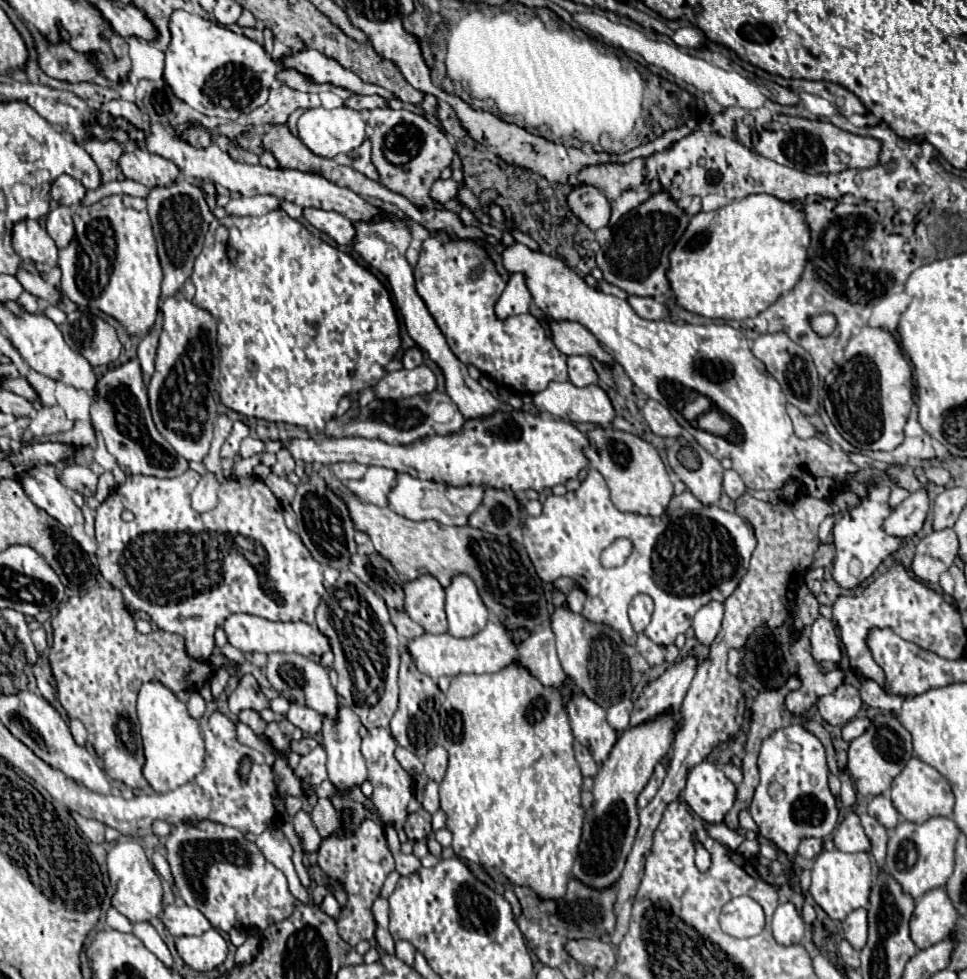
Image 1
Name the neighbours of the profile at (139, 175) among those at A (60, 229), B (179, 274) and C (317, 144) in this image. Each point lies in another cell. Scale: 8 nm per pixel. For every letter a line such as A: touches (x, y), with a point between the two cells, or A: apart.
A: apart
B: touches (166, 185)
C: apart

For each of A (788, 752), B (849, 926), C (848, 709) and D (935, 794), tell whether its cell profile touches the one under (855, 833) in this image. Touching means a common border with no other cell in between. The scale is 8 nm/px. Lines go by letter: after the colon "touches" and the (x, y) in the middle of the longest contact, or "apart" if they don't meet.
A: touches (836, 827)
B: apart
C: apart
D: apart

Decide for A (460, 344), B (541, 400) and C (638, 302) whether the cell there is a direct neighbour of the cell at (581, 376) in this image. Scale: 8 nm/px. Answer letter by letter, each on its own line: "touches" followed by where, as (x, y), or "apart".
A: touches (567, 369)
B: touches (583, 386)
C: apart

